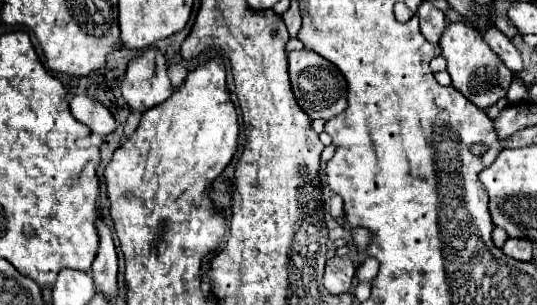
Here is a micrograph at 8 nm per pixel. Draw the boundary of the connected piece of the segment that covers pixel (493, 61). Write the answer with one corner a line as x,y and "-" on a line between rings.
448,23
446,31
440,39
440,47
442,47
442,57
448,61
446,71
452,77
452,85
466,99
470,99
476,107
488,109
506,97
506,91
512,81
510,69
488,47
488,43
484,43
484,39
480,37
478,31
474,31
472,27
464,25
464,23

